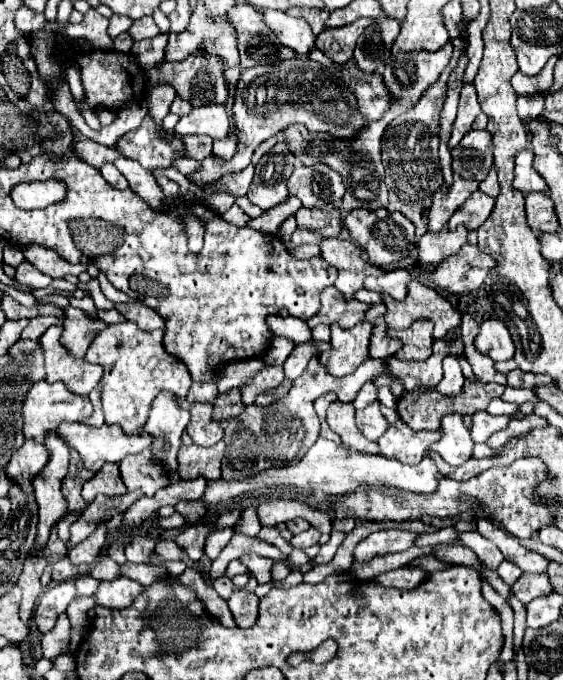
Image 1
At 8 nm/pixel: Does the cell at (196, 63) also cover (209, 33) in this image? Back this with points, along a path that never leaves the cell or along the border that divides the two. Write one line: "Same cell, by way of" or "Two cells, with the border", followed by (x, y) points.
Two cells, with the border (169, 61), (183, 61), (188, 55), (197, 53), (200, 50), (206, 50), (212, 53), (212, 55), (219, 55), (222, 59), (225, 59), (226, 65)

